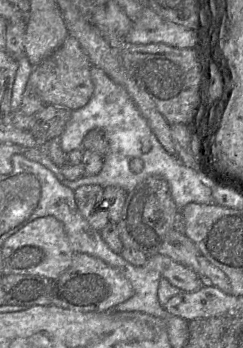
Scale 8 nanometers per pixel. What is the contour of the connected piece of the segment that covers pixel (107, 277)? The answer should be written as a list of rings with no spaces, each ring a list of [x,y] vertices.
[[[75,253],[70,267],[54,280],[51,305],[81,312],[105,312],[134,294],[129,280],[117,269],[86,253]]]

